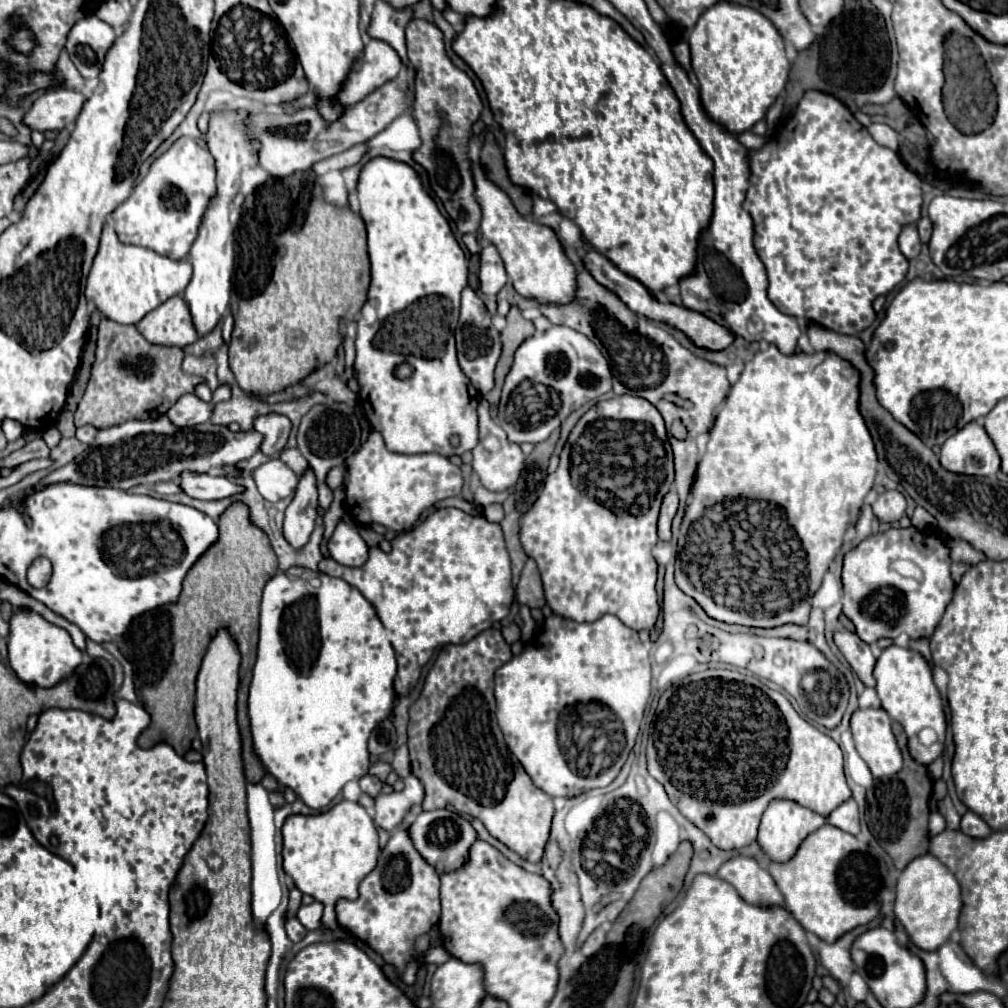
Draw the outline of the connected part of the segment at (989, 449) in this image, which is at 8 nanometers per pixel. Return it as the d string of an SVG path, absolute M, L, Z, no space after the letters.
M969 422L941 446L941 466L953 474L993 476L1001 468L1001 458L979 422Z

